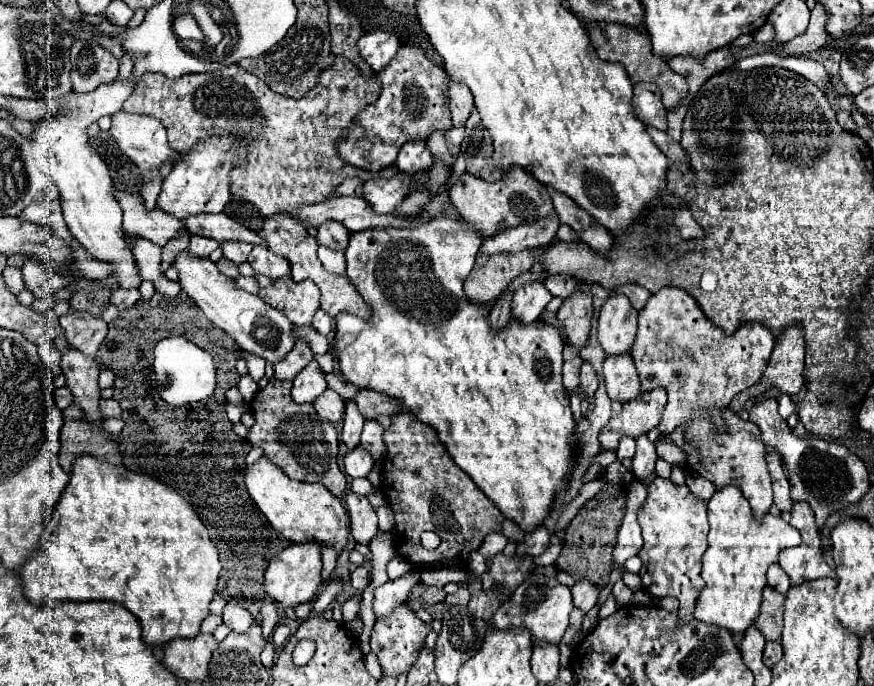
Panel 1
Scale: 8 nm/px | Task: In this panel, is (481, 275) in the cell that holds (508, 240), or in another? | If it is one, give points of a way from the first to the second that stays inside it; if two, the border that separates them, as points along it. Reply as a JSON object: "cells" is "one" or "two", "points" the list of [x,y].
{"cells":"two","points":[[480,252],[484,253],[485,255],[496,255],[497,253],[502,252],[516,253],[522,251],[523,249],[534,249]]}

